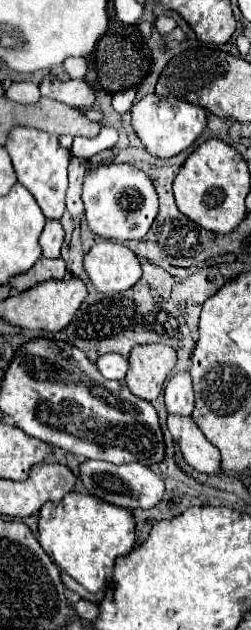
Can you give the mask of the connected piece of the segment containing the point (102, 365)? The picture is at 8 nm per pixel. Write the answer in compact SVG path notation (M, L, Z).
M108 353L108 355L98 357L96 367L106 379L124 381L124 375L128 371L128 359L122 357L122 355L116 355L116 353Z

